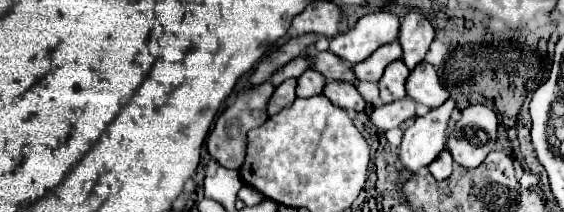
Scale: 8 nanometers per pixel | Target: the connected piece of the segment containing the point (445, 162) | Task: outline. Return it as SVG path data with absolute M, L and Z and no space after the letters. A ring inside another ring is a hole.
M442 150L442 152L438 154L438 158L436 158L434 162L430 162L428 170L430 170L430 174L432 174L436 180L442 180L442 178L448 178L448 176L452 174L452 164L454 164L454 160L452 160L450 152L448 152L448 150Z

